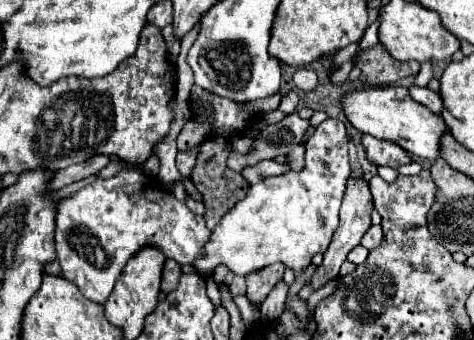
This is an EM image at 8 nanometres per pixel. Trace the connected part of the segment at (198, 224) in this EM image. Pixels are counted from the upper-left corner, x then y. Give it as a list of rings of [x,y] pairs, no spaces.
[[[125,169],[111,179],[97,179],[71,197],[61,199],[55,247],[63,277],[75,283],[87,299],[105,303],[125,263],[139,249],[153,245],[179,265],[191,265],[203,257],[203,245],[209,241],[209,235],[211,231],[203,217],[193,215],[173,193],[165,193],[165,189],[145,173]]]

